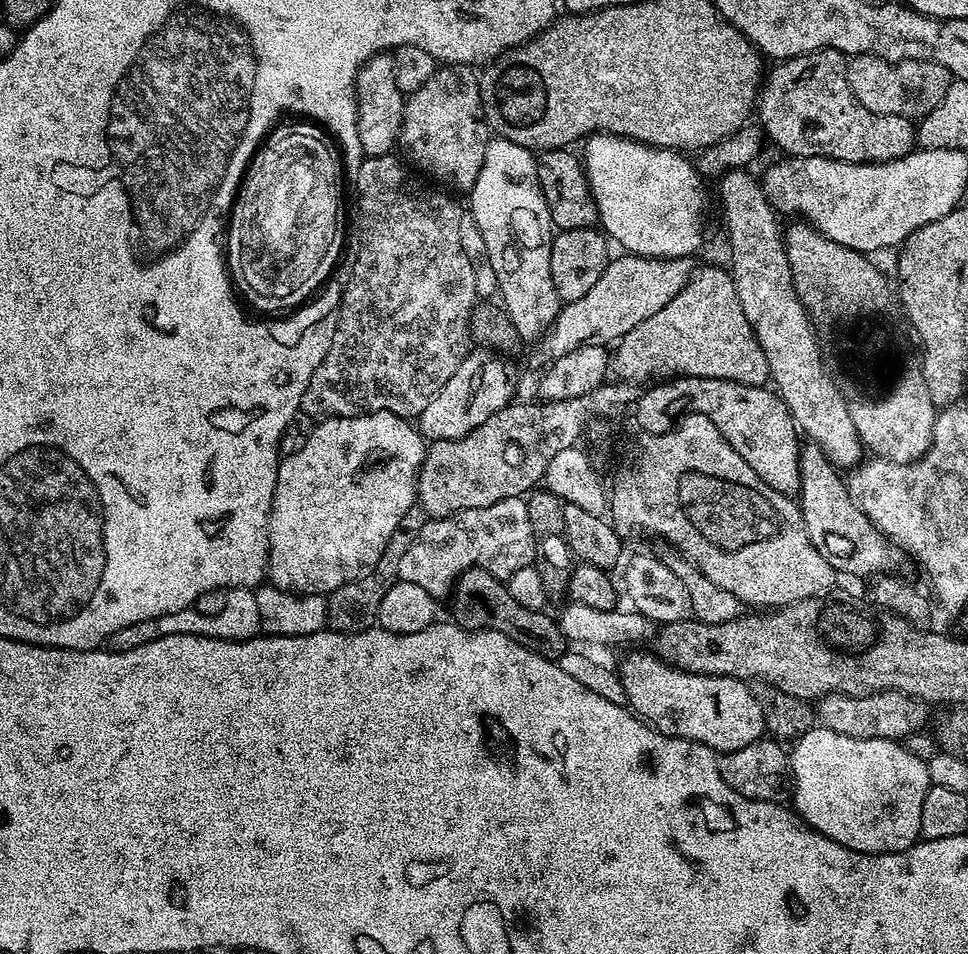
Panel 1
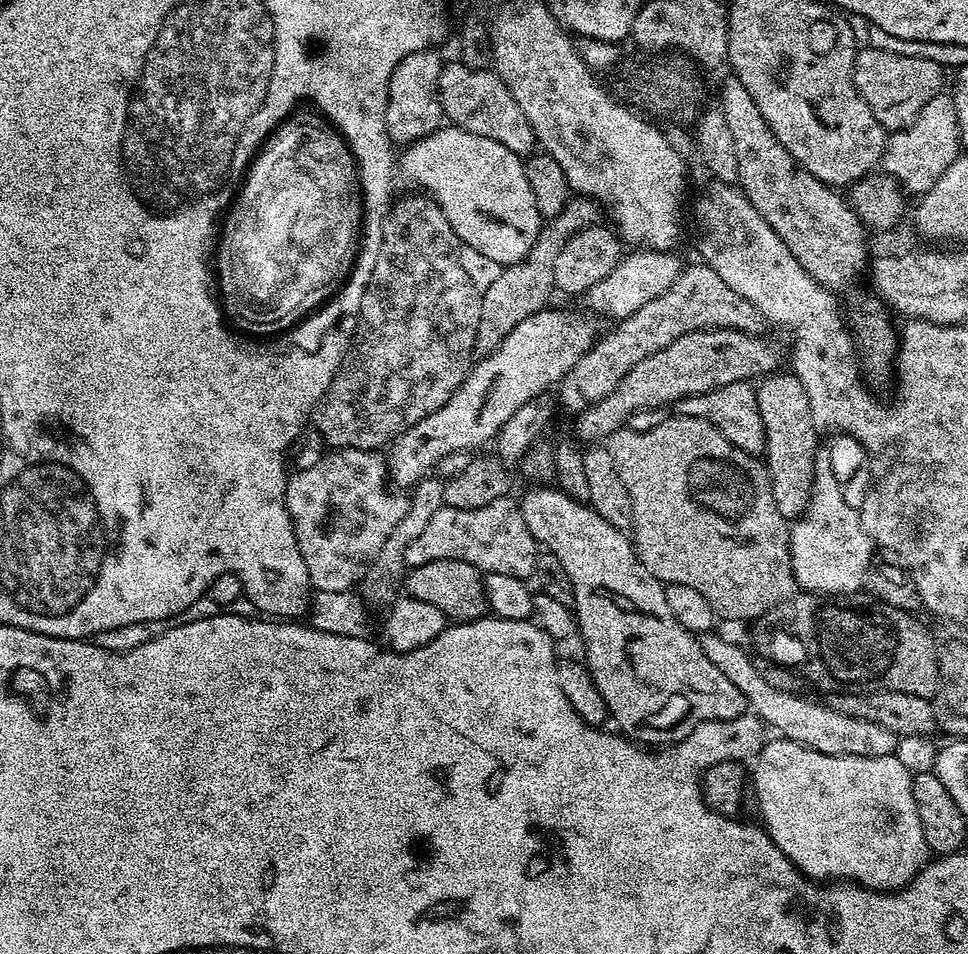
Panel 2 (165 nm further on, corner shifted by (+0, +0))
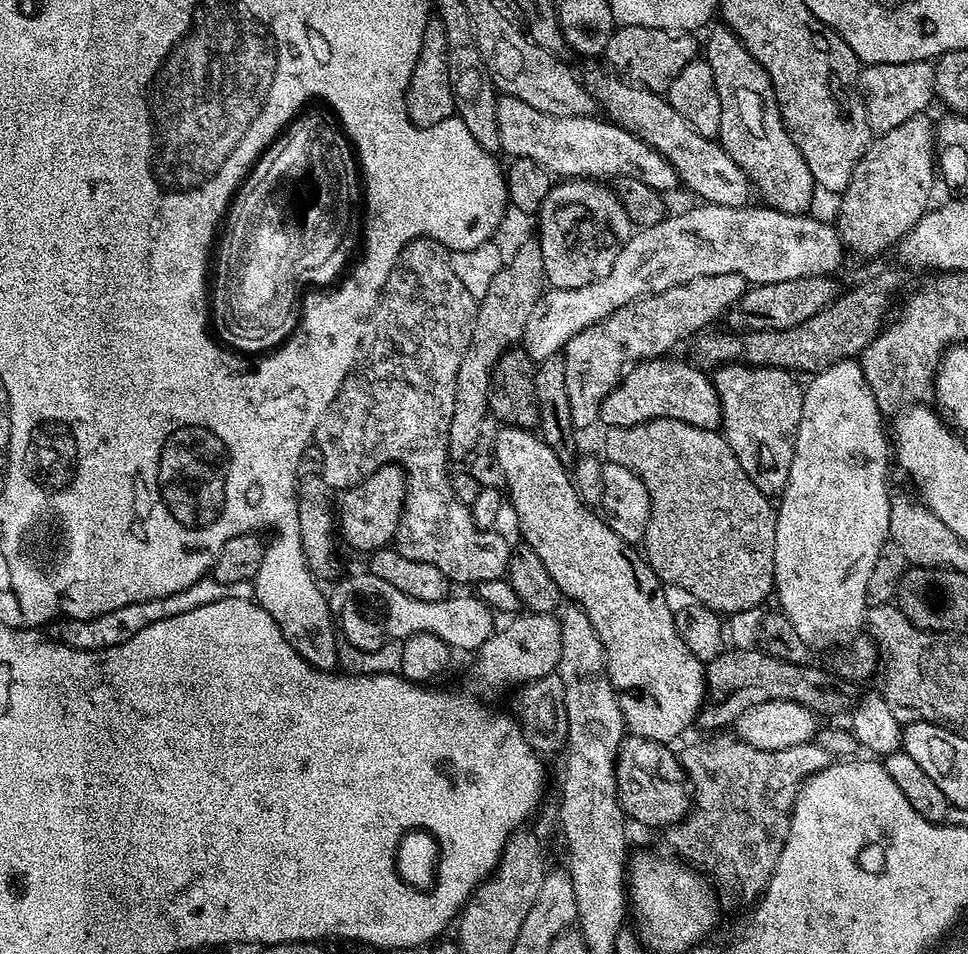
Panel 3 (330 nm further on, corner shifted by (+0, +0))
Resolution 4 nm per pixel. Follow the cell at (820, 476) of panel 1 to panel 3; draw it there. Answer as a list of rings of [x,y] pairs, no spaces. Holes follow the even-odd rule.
[[[721,364],[715,369],[714,383],[720,396],[720,405],[724,411],[722,435],[727,440],[734,458],[746,470],[750,482],[758,486],[765,496],[772,498],[783,493],[788,481],[790,462],[794,462],[794,446],[798,434],[798,422],[802,422],[802,402],[804,388],[797,377],[787,368],[754,368],[739,364]]]

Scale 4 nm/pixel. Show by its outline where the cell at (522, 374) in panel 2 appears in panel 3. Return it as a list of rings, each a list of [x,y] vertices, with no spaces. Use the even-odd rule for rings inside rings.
[[[393,462],[384,464],[378,470],[374,470],[374,474],[365,476],[359,480],[353,488],[343,489],[341,498],[338,500],[338,532],[344,540],[352,548],[357,548],[363,554],[371,554],[377,548],[387,548],[393,543],[400,521],[400,515],[404,512],[404,494],[406,491],[406,473],[399,464]]]

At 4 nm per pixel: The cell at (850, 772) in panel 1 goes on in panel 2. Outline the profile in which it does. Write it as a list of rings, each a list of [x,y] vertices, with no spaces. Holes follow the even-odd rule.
[[[785,738],[769,739],[764,745],[764,749],[755,753],[756,765],[750,768],[750,782],[756,790],[756,804],[760,807],[759,819],[769,836],[794,862],[794,866],[804,876],[817,882],[855,882],[863,888],[873,888],[876,892],[894,892],[898,888],[905,888],[918,873],[921,868],[928,863],[930,853],[926,846],[926,837],[922,834],[922,822],[918,822],[918,806],[914,806],[914,794],[912,793],[912,776],[904,771],[902,762],[898,762],[896,755],[886,757],[858,757],[842,756],[832,757],[830,754],[819,753],[809,747],[804,747],[798,741],[787,740]]]

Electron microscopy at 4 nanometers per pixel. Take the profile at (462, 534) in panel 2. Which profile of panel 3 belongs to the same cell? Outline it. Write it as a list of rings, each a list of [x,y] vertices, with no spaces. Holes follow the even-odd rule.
[[[421,238],[410,241],[402,250],[394,270],[390,270],[390,278],[386,278],[386,286],[380,291],[380,297],[376,299],[376,305],[372,307],[372,312],[368,316],[360,343],[360,354],[356,358],[356,365],[353,366],[348,377],[342,382],[342,386],[338,390],[334,402],[330,402],[326,414],[322,414],[314,437],[318,450],[322,450],[322,470],[319,475],[324,477],[324,481],[328,483],[329,489],[332,490],[353,488],[359,480],[374,474],[374,470],[378,470],[382,465],[393,462],[399,464],[406,473],[407,484],[404,494],[404,512],[400,515],[394,537],[396,551],[401,552],[406,558],[414,558],[414,562],[430,562],[430,566],[438,566],[438,570],[442,570],[442,574],[446,574],[449,581],[456,583],[457,580],[458,583],[469,584],[469,586],[475,586],[484,580],[501,579],[507,573],[508,563],[513,554],[513,549],[508,548],[507,538],[499,536],[498,531],[481,530],[476,527],[472,518],[471,507],[458,502],[458,498],[452,489],[450,471],[448,472],[448,464],[450,465],[448,439],[450,438],[450,418],[454,418],[454,390],[456,389],[458,368],[466,354],[467,347],[470,346],[470,338],[476,321],[477,303],[478,301],[470,294],[470,290],[466,290],[466,286],[462,286],[462,282],[458,282],[457,276],[454,275],[454,266],[450,266],[449,249],[443,248],[436,240]]]

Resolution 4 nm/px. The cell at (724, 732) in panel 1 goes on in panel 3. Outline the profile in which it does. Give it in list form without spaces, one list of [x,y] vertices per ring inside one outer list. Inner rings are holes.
[[[504,426],[499,430],[494,455],[498,466],[502,466],[507,495],[512,495],[512,508],[524,535],[523,543],[542,558],[561,593],[586,610],[604,647],[608,677],[620,697],[625,729],[647,740],[673,742],[691,724],[697,723],[706,699],[706,664],[689,650],[678,634],[673,605],[668,605],[664,597],[665,585],[656,577],[639,547],[618,538],[603,515],[596,513],[595,516],[588,509],[591,507],[580,496],[569,469],[550,450],[543,436],[519,426]]]

